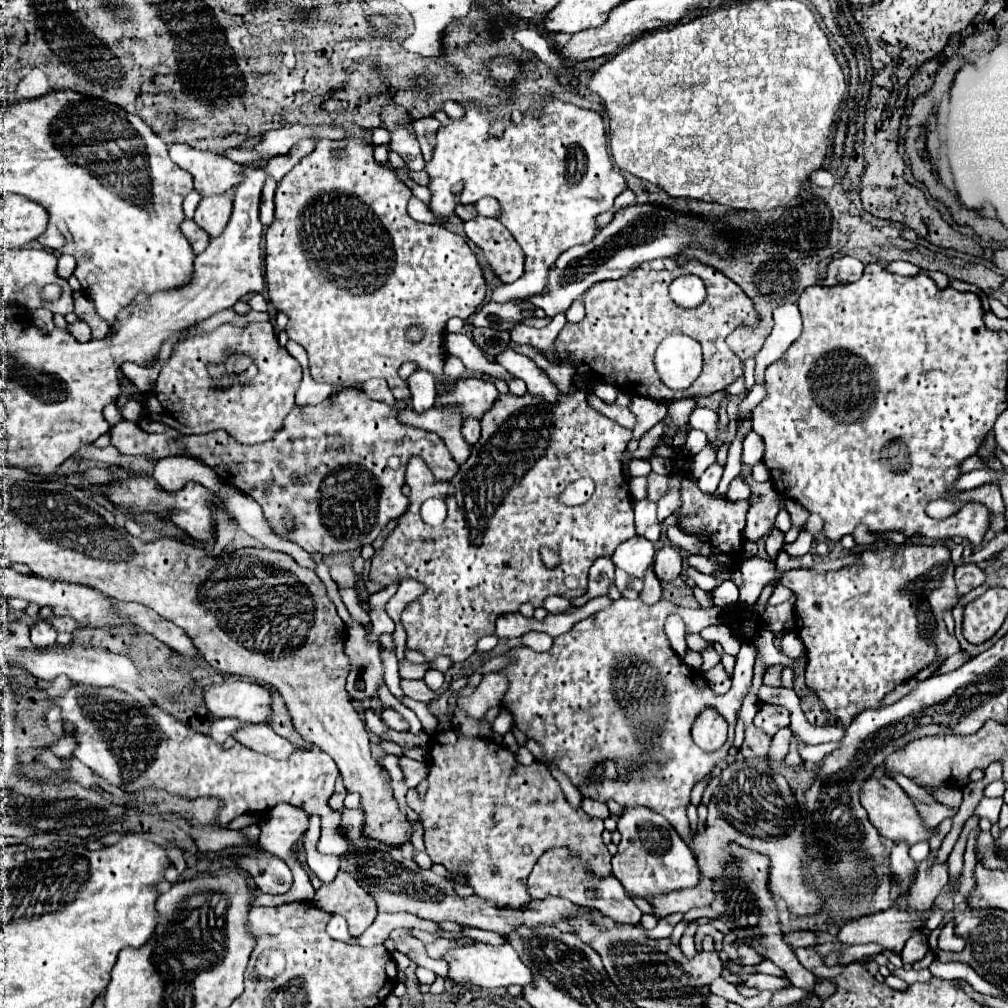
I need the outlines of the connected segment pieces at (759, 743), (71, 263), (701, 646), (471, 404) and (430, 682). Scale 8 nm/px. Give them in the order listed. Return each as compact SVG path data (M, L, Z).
M753 724L745 728L745 742L741 746L741 754L745 758L767 756L769 746L771 746L771 738L767 734L763 734L761 730L757 730Z
M59 256L59 264L57 264L57 274L61 278L69 278L75 270L75 258L73 256Z
M699 633L688 634L686 635L685 639L687 646L693 651L701 653L703 650L705 650L705 648L708 648L709 646L709 643L702 639Z
M457 378L451 386L441 384L437 388L437 406L459 406L463 410L463 422L467 418L483 418L485 410L491 410L499 396L491 380L481 378Z
M429 669L423 680L425 680L425 684L427 684L431 690L439 690L441 684L444 683L445 677L442 672L435 669Z

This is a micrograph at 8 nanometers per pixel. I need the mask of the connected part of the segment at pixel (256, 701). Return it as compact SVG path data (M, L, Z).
M245 680L211 686L205 692L205 704L215 718L239 718L247 724L271 722L271 690Z

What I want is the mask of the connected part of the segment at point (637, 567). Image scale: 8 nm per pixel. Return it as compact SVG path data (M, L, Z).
M633 536L631 540L623 542L615 550L613 562L615 562L615 566L623 568L627 574L637 576L639 580L643 580L645 570L653 562L653 556L655 556L653 544L649 540L645 540L645 538L641 538L641 536Z

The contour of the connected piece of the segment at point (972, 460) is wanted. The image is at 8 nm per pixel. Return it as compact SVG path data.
M969 456L969 458L965 458L963 462L961 462L961 466L959 466L959 470L965 474L965 472L969 472L969 470L975 470L975 468L987 468L987 462L983 462L979 456Z

